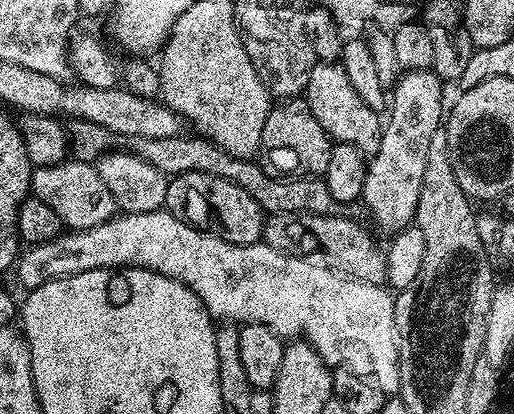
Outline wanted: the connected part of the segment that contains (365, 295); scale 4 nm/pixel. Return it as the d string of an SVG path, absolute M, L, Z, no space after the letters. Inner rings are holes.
M165 208L139 214L122 212L104 224L96 224L96 228L63 232L47 242L27 245L16 259L18 282L26 286L27 291L57 278L76 276L80 272L127 266L142 266L146 270L175 278L202 301L206 311L215 320L226 324L264 324L283 340L308 341L314 345L316 352L320 352L327 366L333 368L341 363L356 372L360 380L368 380L372 388L380 388L380 392L388 396L397 395L400 388L400 322L394 319L395 295L385 285L377 286L348 278L321 261L285 254L262 242L253 242L250 246L233 246L207 230L189 226Z

